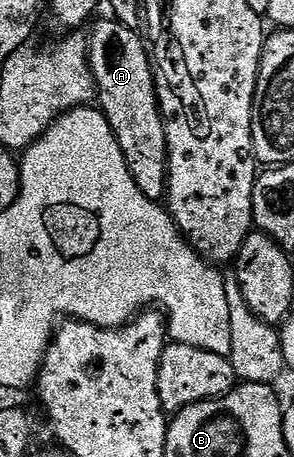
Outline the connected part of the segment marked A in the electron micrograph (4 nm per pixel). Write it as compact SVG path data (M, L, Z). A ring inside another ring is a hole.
M116 18L108 19L98 19L92 25L93 33L87 36L89 65L97 83L97 100L123 150L123 158L135 178L135 186L143 190L147 199L160 201L167 192L169 155L165 124L157 107L157 81L151 52L134 29L120 24Z

